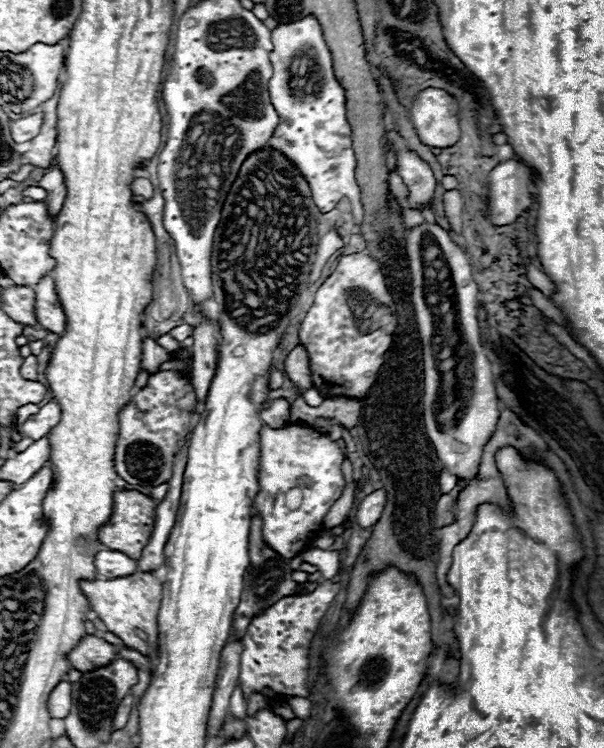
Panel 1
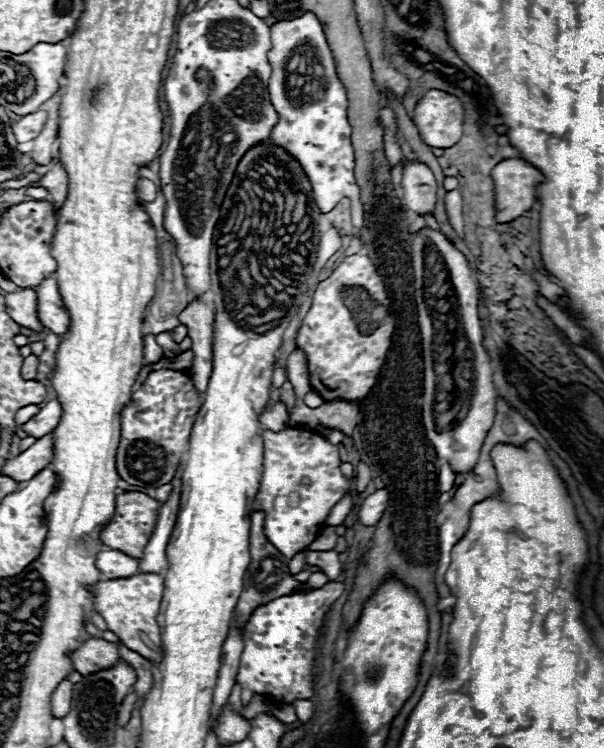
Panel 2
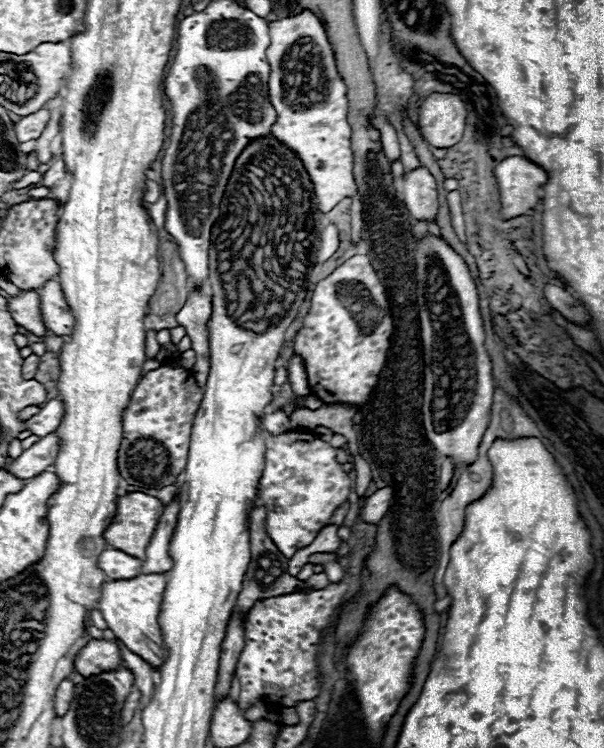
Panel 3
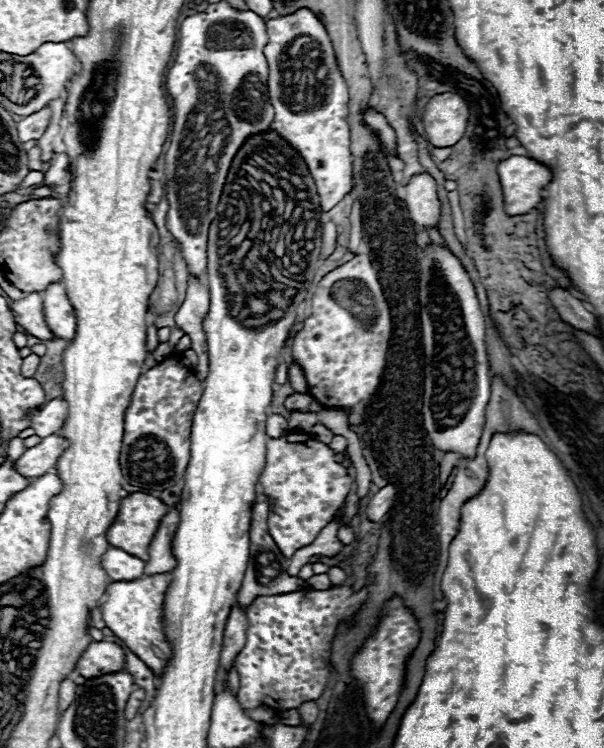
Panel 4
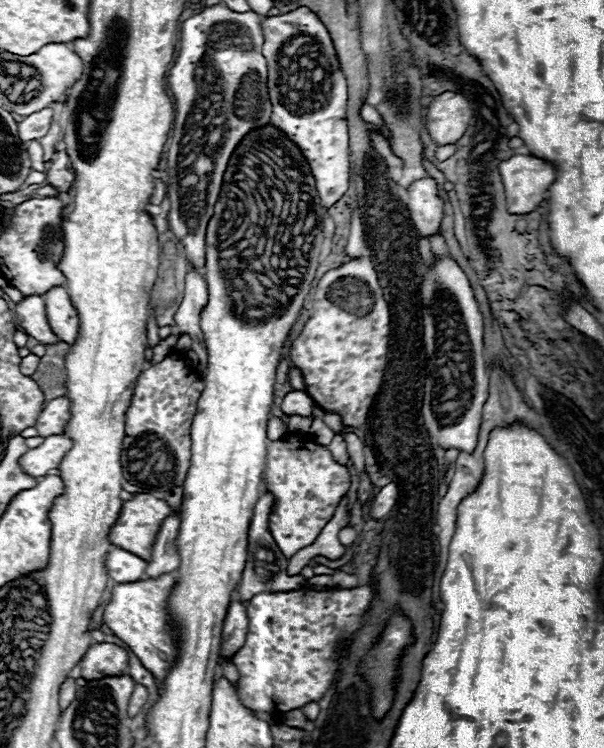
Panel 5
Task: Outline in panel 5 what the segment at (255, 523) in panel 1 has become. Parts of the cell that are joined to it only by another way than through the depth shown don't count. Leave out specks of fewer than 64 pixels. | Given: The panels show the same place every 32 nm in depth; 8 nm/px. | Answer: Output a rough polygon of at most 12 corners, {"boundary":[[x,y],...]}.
{"boundary":[[266,492],[248,528],[248,560],[238,586],[244,604],[260,592],[290,592],[306,578],[270,536],[274,498]]}

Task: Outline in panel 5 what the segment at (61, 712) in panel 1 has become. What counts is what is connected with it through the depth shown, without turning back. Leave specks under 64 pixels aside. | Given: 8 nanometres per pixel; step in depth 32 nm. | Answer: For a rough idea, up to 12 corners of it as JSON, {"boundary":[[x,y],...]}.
{"boundary":[[74,678],[60,686],[60,710],[66,710],[76,696]]}

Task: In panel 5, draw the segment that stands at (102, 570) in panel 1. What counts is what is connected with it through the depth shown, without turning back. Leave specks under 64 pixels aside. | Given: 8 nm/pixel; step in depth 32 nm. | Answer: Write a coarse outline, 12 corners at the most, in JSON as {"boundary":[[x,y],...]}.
{"boundary":[[122,548],[106,554],[114,582],[142,580],[146,560]]}

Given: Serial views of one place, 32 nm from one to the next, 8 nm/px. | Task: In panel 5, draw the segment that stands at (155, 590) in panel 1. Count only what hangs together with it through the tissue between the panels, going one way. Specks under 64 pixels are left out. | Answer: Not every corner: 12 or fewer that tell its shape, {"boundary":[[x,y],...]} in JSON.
{"boundary":[[162,574],[110,588],[106,626],[162,682],[176,660]]}

